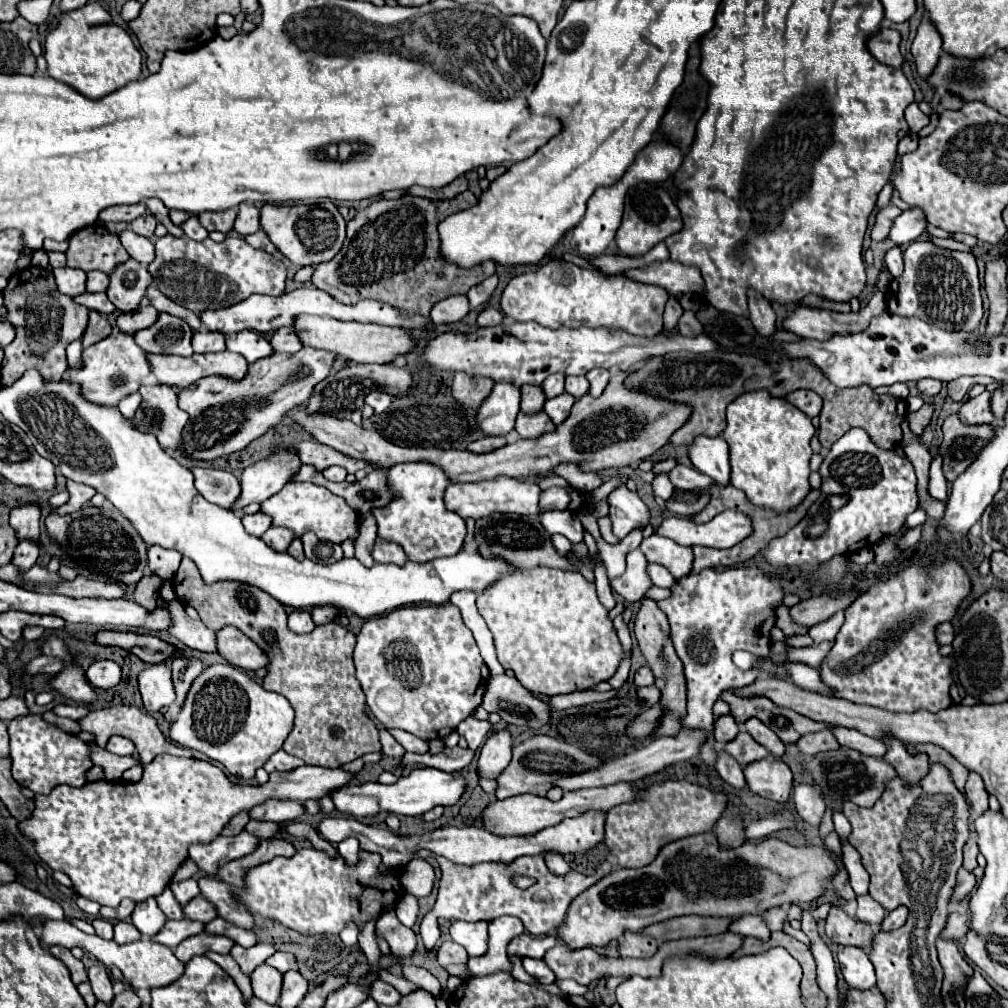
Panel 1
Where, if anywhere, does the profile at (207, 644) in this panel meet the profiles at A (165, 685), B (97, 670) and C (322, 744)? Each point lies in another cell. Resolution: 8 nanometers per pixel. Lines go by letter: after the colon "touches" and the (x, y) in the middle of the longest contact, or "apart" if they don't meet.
A: apart
B: apart
C: touches (206, 625)

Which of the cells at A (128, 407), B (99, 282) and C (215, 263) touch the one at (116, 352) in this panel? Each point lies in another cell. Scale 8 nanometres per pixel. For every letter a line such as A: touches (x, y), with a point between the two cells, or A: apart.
A: touches (125, 398)
B: apart
C: apart

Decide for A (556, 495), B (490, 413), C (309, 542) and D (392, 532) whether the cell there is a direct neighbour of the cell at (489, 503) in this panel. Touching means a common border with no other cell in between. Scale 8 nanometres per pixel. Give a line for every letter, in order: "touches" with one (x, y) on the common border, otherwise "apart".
A: touches (539, 501)
B: apart
C: apart
D: touches (450, 509)

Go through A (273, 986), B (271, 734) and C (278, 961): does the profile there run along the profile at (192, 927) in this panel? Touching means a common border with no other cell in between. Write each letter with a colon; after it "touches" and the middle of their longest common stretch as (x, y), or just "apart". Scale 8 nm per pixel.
A: apart
B: apart
C: apart

